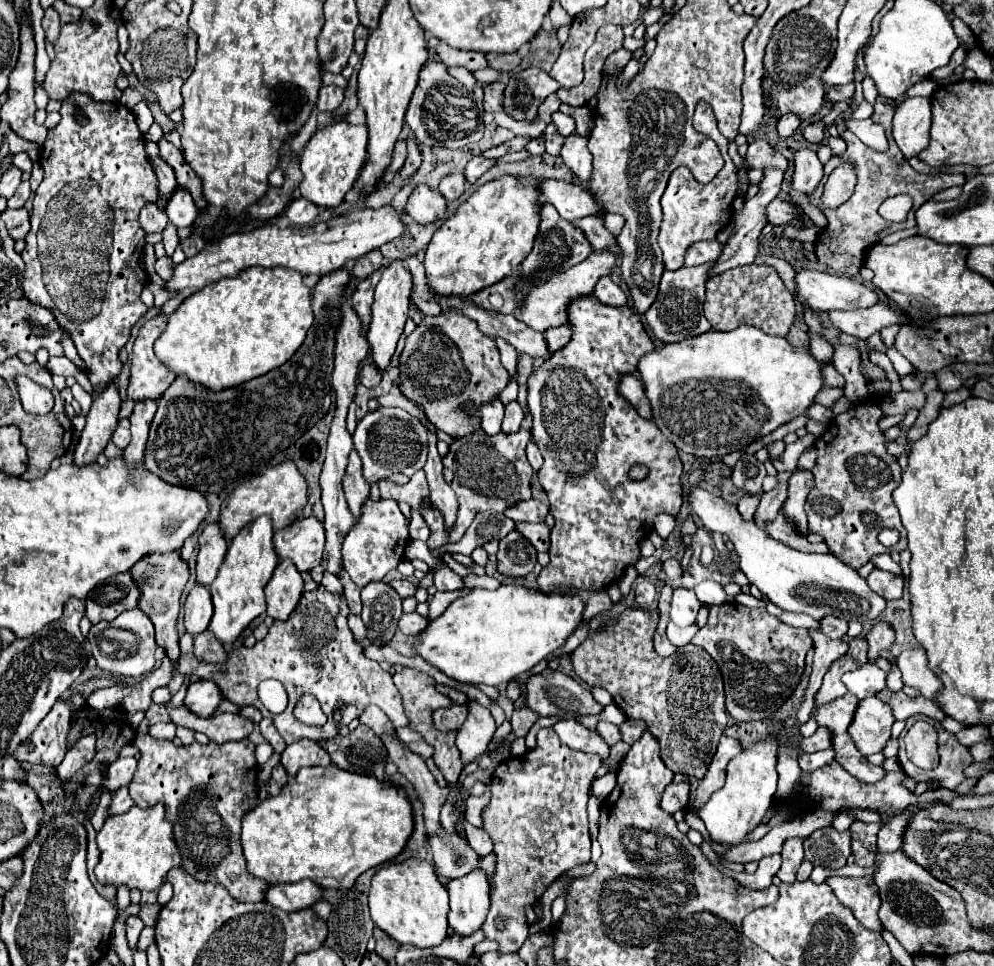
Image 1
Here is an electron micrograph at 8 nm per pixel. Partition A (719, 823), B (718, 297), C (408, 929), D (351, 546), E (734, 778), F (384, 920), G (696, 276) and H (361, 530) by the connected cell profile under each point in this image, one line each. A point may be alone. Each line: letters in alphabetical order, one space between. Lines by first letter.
A E
B
C F
D H
G

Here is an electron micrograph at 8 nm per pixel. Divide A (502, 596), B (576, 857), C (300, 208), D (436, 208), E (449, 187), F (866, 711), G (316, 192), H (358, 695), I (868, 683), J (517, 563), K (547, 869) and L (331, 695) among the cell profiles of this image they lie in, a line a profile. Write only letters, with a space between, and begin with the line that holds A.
A
B K
C
D
E
F
G
H L
I
J

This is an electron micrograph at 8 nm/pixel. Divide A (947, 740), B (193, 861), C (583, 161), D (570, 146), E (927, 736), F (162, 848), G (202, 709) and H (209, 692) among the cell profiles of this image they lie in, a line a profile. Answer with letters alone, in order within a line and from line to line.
A
B
C D
E
F
G H

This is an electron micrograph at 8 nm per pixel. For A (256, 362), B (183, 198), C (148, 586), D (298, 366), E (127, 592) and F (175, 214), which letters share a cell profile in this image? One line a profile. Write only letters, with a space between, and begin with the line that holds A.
A
B F
C
D
E

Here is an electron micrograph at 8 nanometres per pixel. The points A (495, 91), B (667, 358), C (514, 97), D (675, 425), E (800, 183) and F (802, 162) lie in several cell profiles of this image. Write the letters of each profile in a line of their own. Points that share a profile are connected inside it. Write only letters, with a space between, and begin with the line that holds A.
A
B D
C
E F

